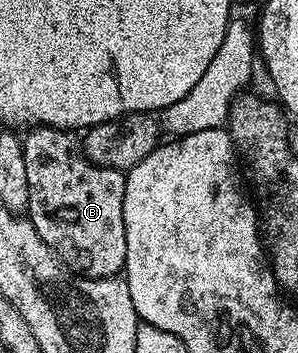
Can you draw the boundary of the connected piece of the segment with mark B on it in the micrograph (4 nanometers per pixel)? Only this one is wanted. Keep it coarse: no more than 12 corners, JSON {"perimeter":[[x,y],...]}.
{"perimeter":[[72,131],[22,139],[37,236],[67,269],[126,267],[124,171]]}

